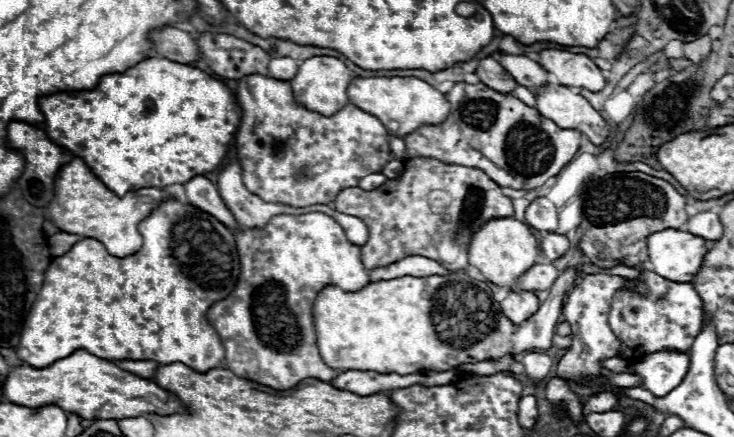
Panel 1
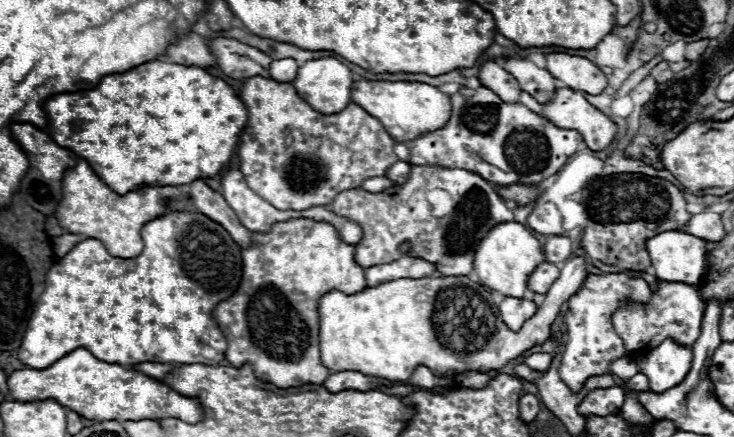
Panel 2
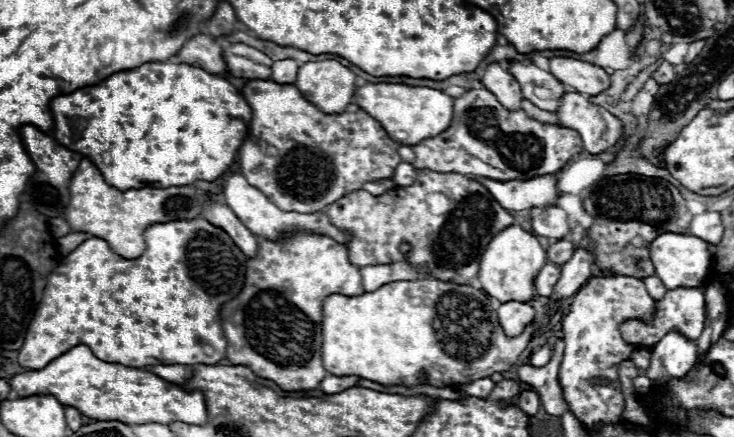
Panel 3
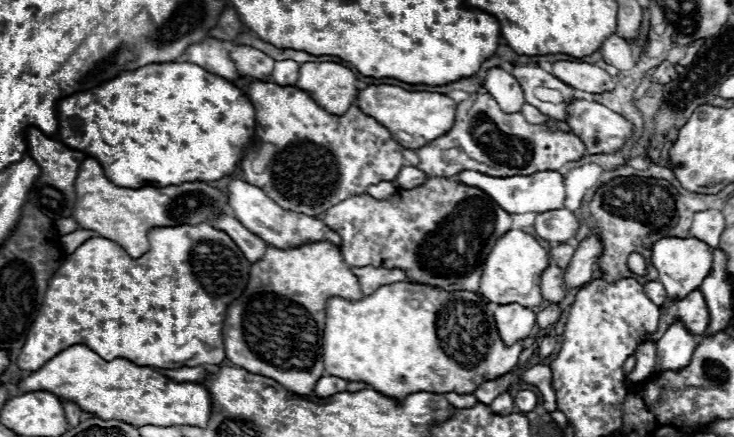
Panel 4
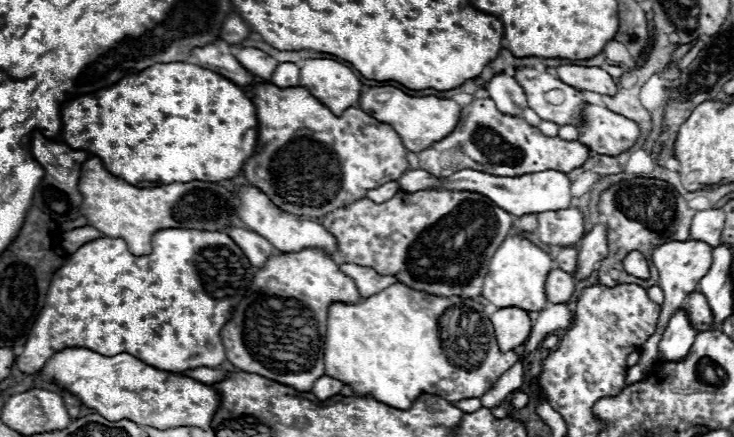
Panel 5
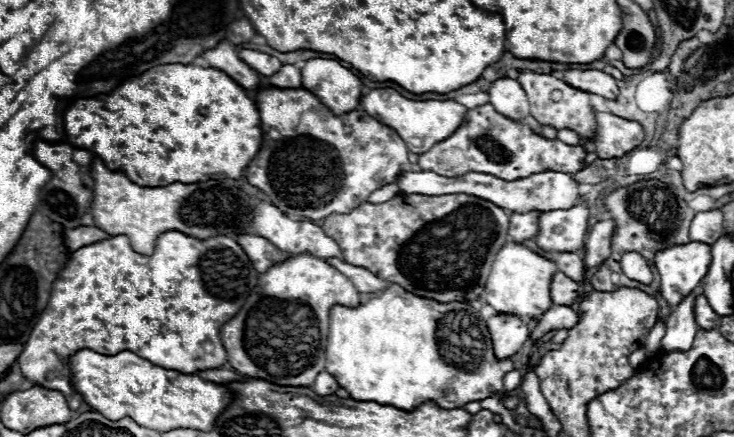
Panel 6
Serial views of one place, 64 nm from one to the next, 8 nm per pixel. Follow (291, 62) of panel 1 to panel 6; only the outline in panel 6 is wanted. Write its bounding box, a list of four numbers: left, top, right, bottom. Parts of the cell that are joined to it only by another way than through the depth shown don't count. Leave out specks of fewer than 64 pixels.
[268,64,302,88]

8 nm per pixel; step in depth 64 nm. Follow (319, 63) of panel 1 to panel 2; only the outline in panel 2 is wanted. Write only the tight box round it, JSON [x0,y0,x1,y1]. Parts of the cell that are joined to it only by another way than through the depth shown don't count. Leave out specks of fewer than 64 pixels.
[292,58,352,114]

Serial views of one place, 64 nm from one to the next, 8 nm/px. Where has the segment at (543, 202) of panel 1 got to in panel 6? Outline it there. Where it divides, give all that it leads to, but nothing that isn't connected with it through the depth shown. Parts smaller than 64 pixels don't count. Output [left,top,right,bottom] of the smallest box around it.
[536,204,588,252]

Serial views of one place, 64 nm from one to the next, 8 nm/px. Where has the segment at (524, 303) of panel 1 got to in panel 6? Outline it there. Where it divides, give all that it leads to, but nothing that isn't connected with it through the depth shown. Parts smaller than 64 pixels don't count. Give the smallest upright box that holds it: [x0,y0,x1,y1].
[488,314,528,358]

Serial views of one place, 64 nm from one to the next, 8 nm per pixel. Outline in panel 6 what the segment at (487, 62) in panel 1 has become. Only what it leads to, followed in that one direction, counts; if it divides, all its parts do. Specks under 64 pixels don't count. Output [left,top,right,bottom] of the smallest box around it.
[490,78,528,120]

